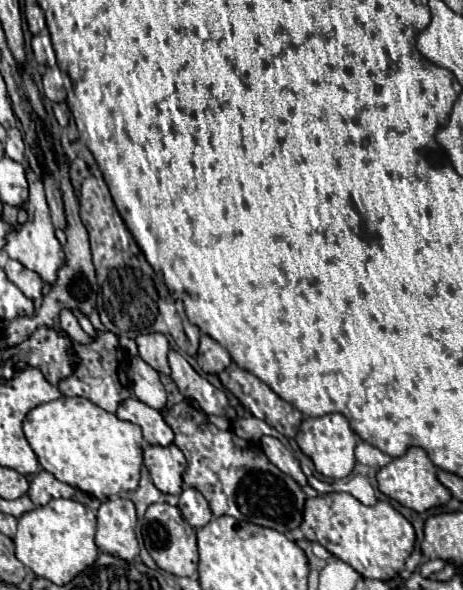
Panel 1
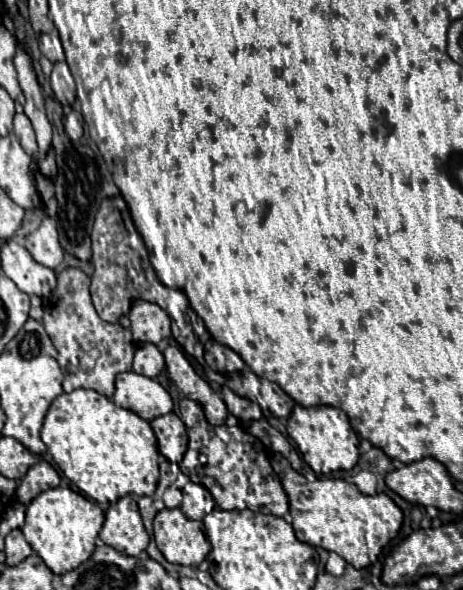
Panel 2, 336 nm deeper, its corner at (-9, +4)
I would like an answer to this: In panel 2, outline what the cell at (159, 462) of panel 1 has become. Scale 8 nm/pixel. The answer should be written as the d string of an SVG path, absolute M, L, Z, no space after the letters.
M175 412L159 416L151 422L151 428L159 442L159 452L169 462L181 462L187 450L187 430Z

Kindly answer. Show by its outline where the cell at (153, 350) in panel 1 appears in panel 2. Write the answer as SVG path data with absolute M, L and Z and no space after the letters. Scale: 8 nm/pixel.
M133 300L129 320L135 342L159 344L163 338L171 336L171 320L167 312L153 302Z

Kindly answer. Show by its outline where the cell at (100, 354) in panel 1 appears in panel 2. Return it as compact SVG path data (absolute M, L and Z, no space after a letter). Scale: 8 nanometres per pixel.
M65 268L57 274L57 288L45 302L43 326L59 352L57 362L65 374L63 390L73 392L77 388L91 388L107 398L115 392L115 376L131 370L135 340L129 328L121 324L109 324L99 318L89 296L91 278L81 268Z

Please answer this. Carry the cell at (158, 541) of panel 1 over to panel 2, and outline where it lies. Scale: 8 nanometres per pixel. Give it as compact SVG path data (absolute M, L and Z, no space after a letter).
M179 508L161 510L155 520L155 542L171 564L199 566L211 552L203 522L189 520Z

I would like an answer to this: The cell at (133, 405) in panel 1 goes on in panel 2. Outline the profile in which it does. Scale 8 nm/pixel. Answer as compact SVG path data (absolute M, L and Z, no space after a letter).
M137 372L117 374L113 402L149 422L173 410L173 402L167 390L157 380L141 376Z

